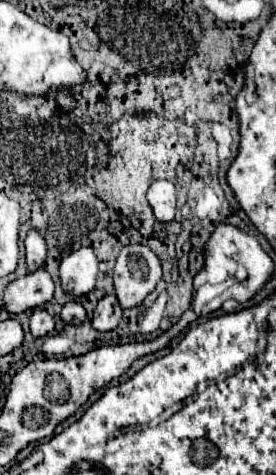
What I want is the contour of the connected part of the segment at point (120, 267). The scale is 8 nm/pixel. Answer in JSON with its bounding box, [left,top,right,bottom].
[113,245,161,309]

